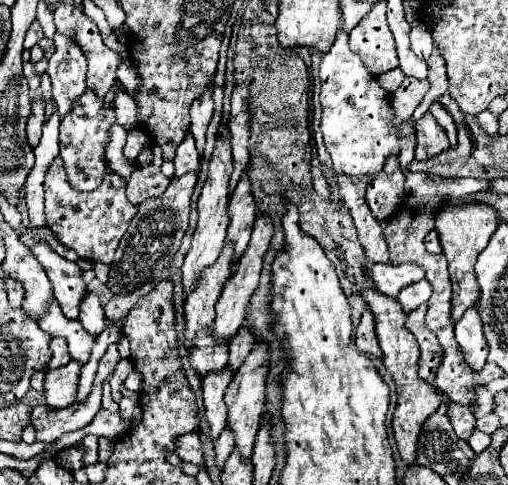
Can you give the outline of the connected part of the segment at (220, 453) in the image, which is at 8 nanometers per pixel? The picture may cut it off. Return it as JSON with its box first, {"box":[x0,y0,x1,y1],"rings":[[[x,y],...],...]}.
{"box":[216,427,234,469],"rings":[[[226,427],[220,433],[220,437],[216,439],[216,463],[218,463],[220,469],[222,469],[224,461],[228,459],[228,455],[232,453],[232,449],[234,449],[234,433],[232,433],[230,427]]]}

